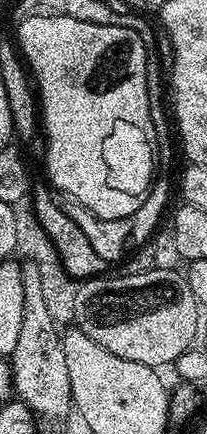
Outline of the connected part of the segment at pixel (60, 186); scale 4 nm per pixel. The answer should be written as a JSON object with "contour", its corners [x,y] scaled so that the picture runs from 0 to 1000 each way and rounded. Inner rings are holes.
{"contour":[[[130,39],[82,58],[92,90],[82,108],[159,175],[179,203],[179,228],[198,240],[198,302],[227,309],[227,403],[242,429],[271,442],[353,454],[411,472],[469,500],[512,505],[628,505],[662,482],[681,482],[681,463],[720,445],[758,401],[758,341],[749,336],[749,290],[720,260],[720,205],[710,203],[710,106],[643,67],[604,67],[565,58],[449,58],[430,48],[367,48],[353,39]]]}

